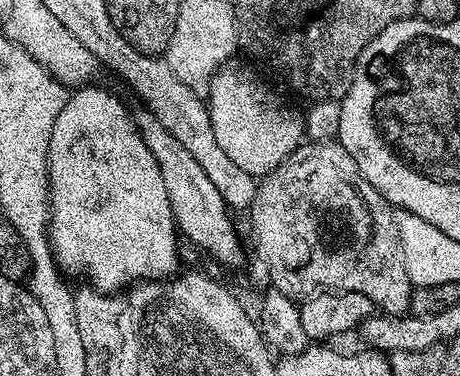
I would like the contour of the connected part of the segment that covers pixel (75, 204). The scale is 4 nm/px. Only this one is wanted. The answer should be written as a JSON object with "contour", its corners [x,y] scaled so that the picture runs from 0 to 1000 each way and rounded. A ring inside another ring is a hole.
{"contour":[[[207,223],[165,234],[115,327],[102,404],[102,500],[111,505],[107,628],[120,702],[139,729],[183,726],[213,777],[250,785],[287,753],[370,739],[391,713],[391,633],[367,540],[367,508],[359,508],[350,444],[341,444],[333,402],[315,391],[265,263]]]}

